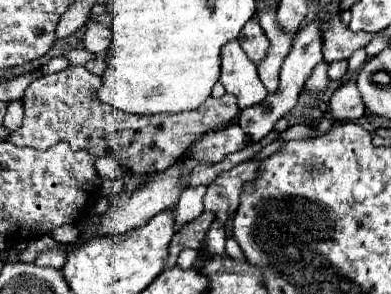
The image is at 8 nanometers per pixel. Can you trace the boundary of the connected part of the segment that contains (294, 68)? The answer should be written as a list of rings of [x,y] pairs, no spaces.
[[[315,18],[311,24],[307,24],[303,30],[297,32],[295,36],[295,44],[293,44],[293,50],[289,52],[289,56],[285,58],[283,62],[283,68],[281,68],[281,82],[279,82],[279,88],[277,92],[269,94],[259,106],[251,106],[251,108],[245,108],[241,110],[241,116],[239,116],[239,126],[243,128],[243,132],[249,136],[249,142],[259,142],[261,138],[265,138],[275,122],[279,118],[283,118],[297,102],[303,86],[305,86],[305,80],[309,78],[309,72],[323,60],[323,52],[321,52],[321,44],[323,44],[323,38],[321,38],[321,20]]]

